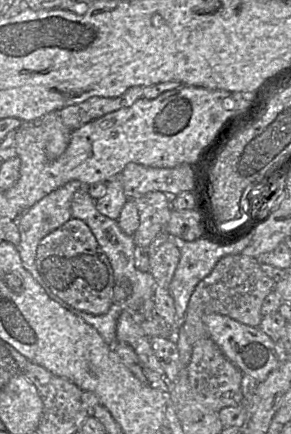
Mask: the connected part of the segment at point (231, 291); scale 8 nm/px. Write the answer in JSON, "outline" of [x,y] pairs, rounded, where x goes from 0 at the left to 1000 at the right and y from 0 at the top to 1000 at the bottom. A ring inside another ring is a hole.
{"outline":[[[832,585],[777,588],[746,604],[725,629],[674,657],[646,694],[636,728],[629,737],[615,737],[608,802],[625,848],[643,846],[653,834],[663,795],[715,776],[694,740],[698,728],[746,721],[863,753],[890,751],[900,698],[945,659],[945,650],[897,622],[893,608],[880,594]]]}

